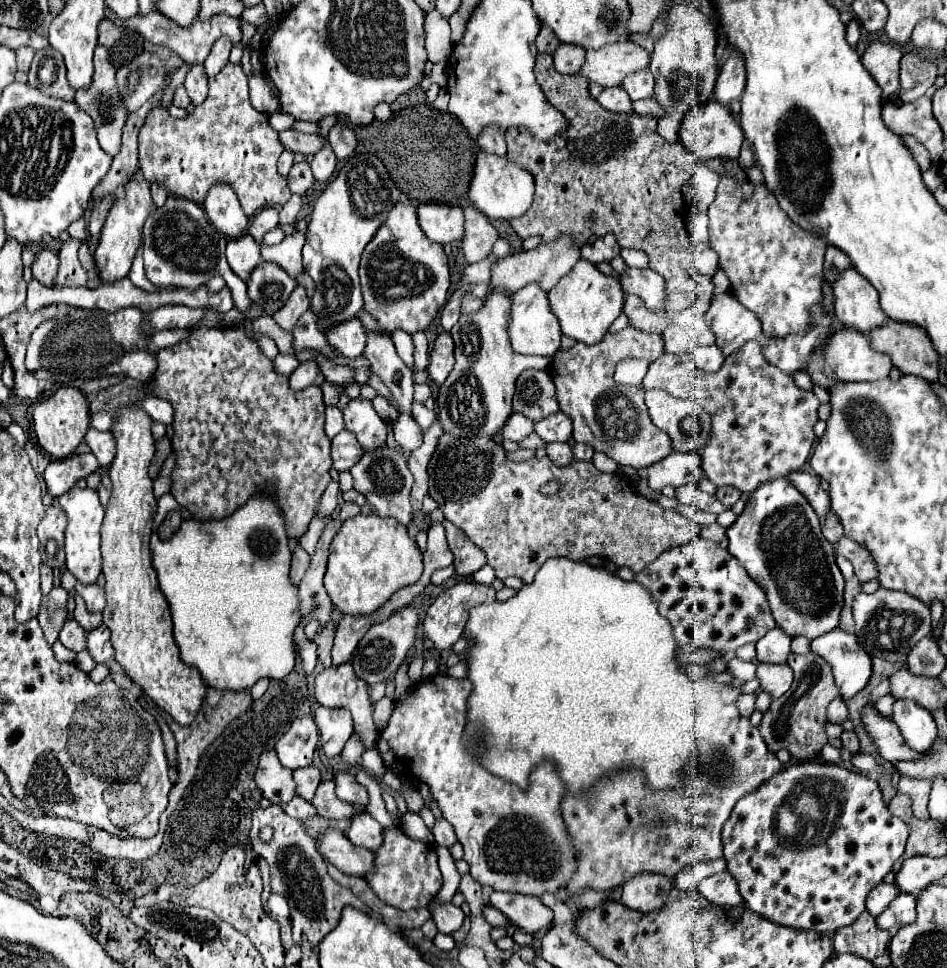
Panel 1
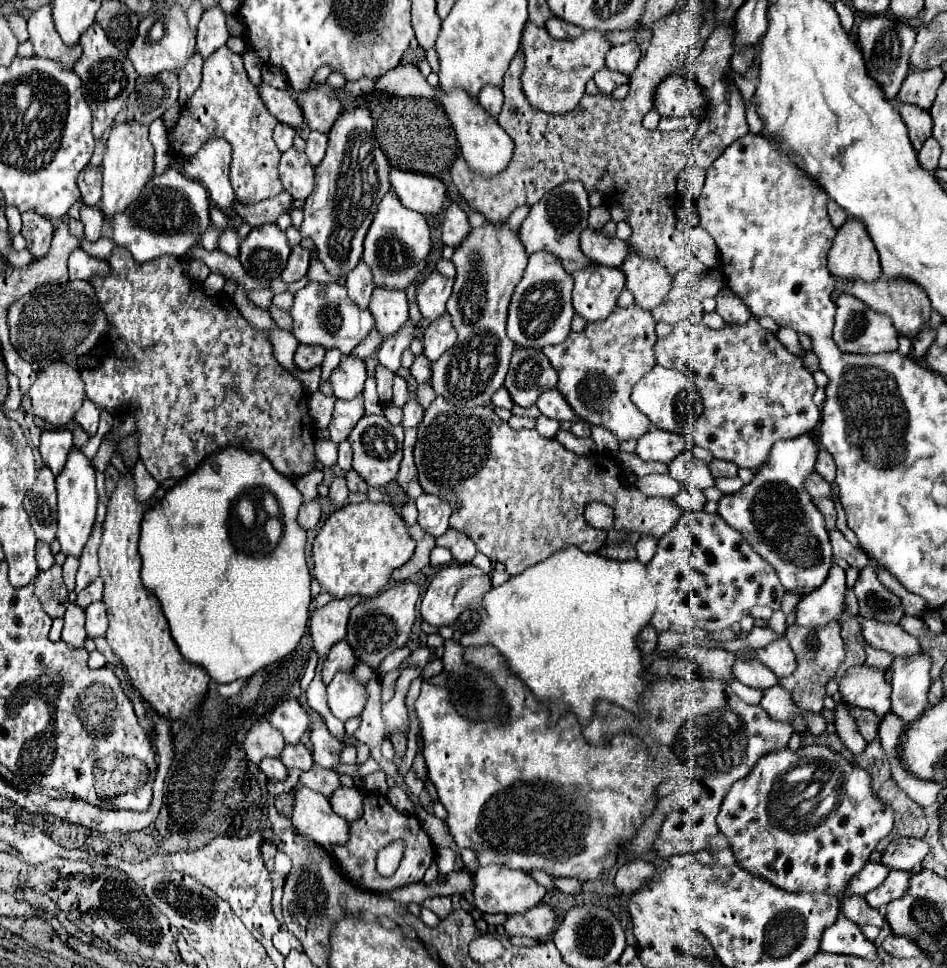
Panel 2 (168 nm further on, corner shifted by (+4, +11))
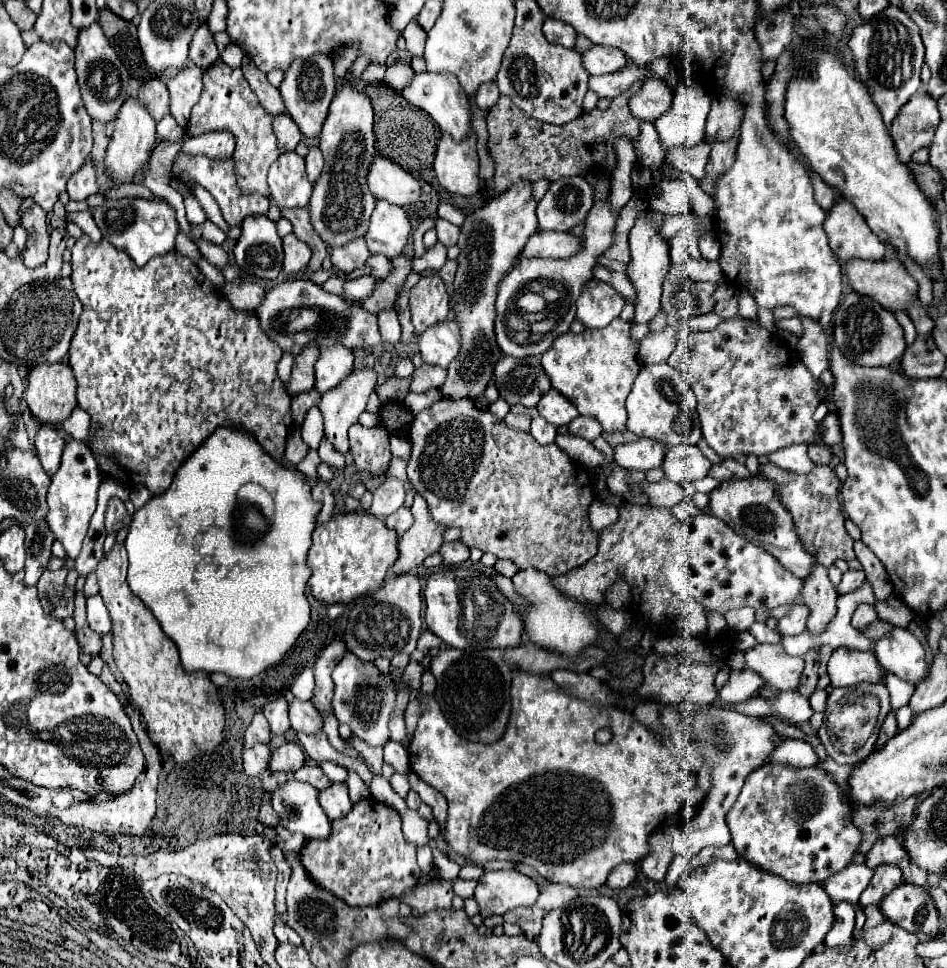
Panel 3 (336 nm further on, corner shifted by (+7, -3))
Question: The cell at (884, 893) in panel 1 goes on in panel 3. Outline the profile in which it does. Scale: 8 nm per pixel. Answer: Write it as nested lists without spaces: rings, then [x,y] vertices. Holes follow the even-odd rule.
[[[850,864],[840,874],[834,874],[832,878],[828,878],[824,890],[828,892],[828,896],[834,904],[836,902],[856,904],[860,894],[870,884],[872,874],[874,874],[874,870],[870,870],[866,864]]]

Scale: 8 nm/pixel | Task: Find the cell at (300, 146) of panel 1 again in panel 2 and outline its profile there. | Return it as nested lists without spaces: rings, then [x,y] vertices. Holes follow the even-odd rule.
[[[265,82],[259,86],[259,96],[267,110],[283,124],[291,124],[293,128],[299,128],[303,124],[303,112],[299,104],[295,102],[293,94],[289,90],[277,90]]]

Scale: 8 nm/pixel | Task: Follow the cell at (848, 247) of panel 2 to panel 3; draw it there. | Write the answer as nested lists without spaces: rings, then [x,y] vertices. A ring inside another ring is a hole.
[[[838,200],[830,214],[826,214],[824,230],[830,250],[840,262],[850,262],[852,258],[880,262],[886,258],[886,246],[846,200]]]

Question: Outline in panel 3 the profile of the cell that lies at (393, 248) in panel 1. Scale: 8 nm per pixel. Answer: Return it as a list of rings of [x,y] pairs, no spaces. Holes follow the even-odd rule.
[[[378,200],[376,210],[372,212],[370,228],[364,236],[370,254],[382,254],[388,260],[394,260],[404,254],[410,236],[412,224],[406,212],[386,200]]]

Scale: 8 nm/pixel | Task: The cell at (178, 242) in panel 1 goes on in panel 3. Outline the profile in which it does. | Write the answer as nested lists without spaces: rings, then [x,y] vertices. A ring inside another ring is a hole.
[[[124,198],[118,202],[104,202],[94,208],[94,220],[102,230],[102,236],[124,250],[138,266],[144,266],[154,256],[164,256],[176,250],[176,236],[180,224],[176,220],[176,210],[166,200],[144,200],[144,198]]]

